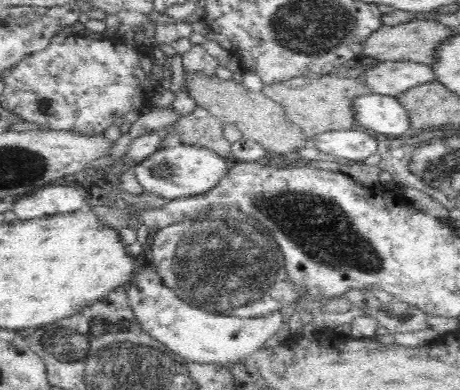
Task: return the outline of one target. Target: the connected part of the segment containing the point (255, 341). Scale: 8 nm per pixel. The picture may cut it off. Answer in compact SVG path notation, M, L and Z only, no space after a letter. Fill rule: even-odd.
M150 265L136 268L127 284L128 296L143 329L165 344L172 352L201 365L232 368L245 363L263 349L265 342L283 326L286 313L278 312L258 318L238 318L209 313L185 303Z

